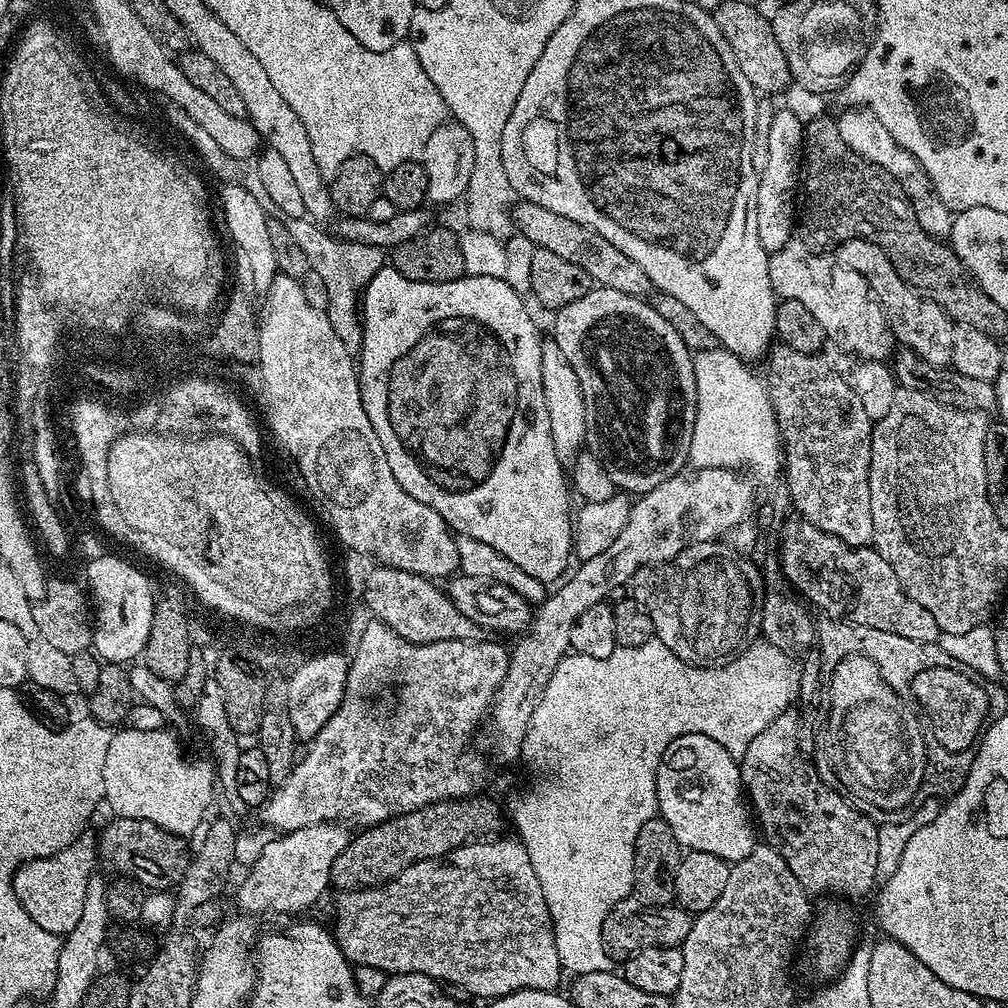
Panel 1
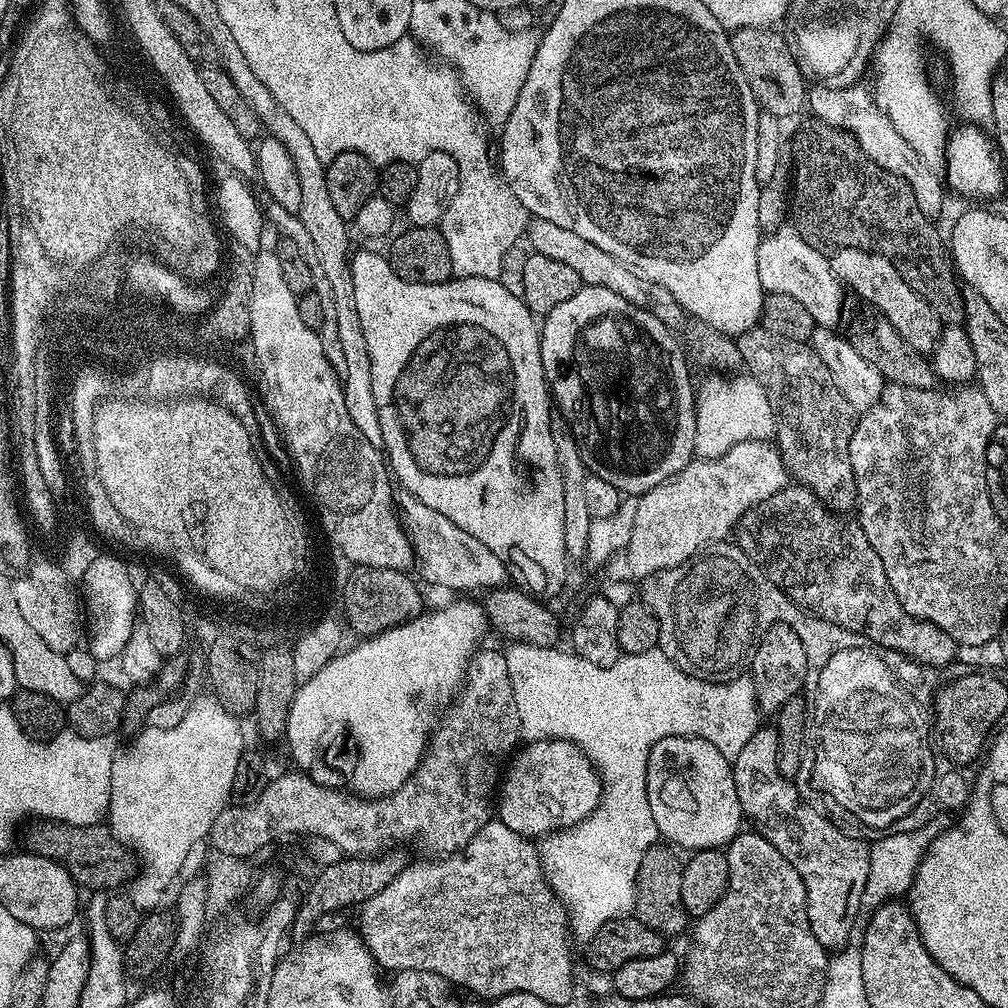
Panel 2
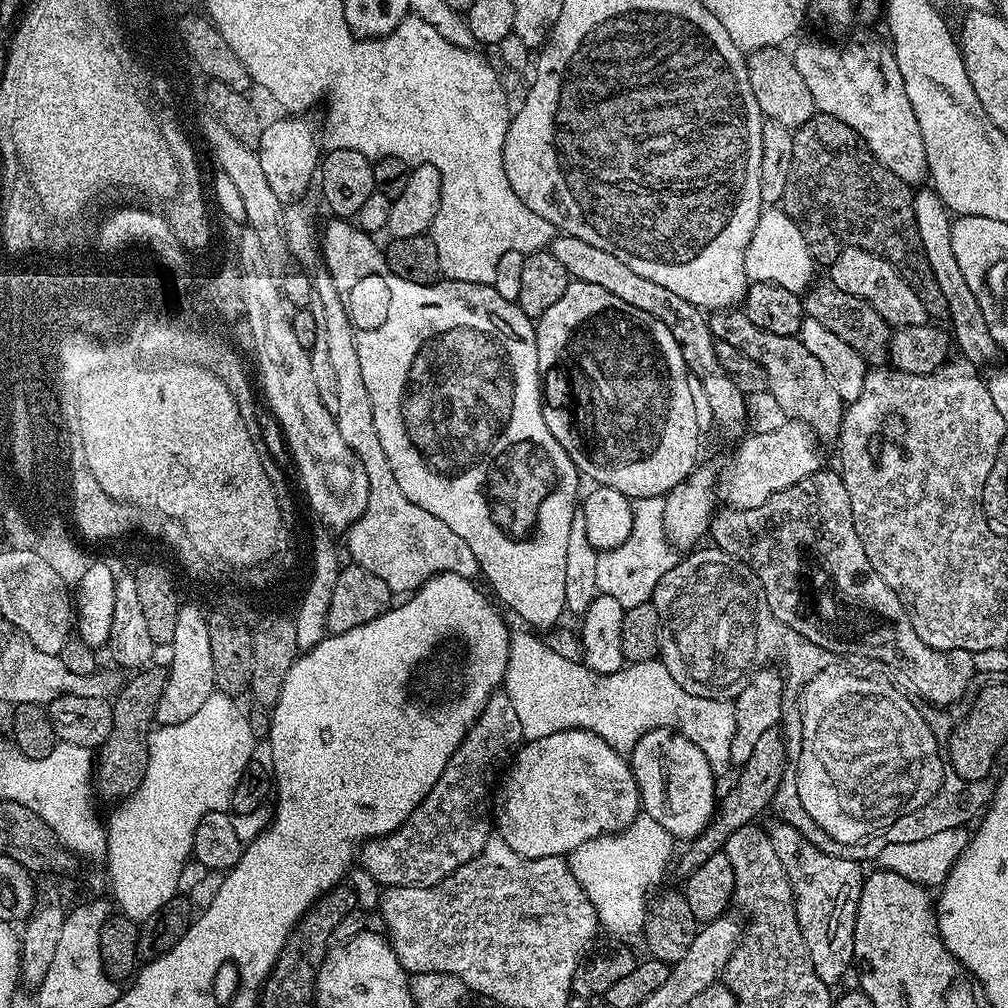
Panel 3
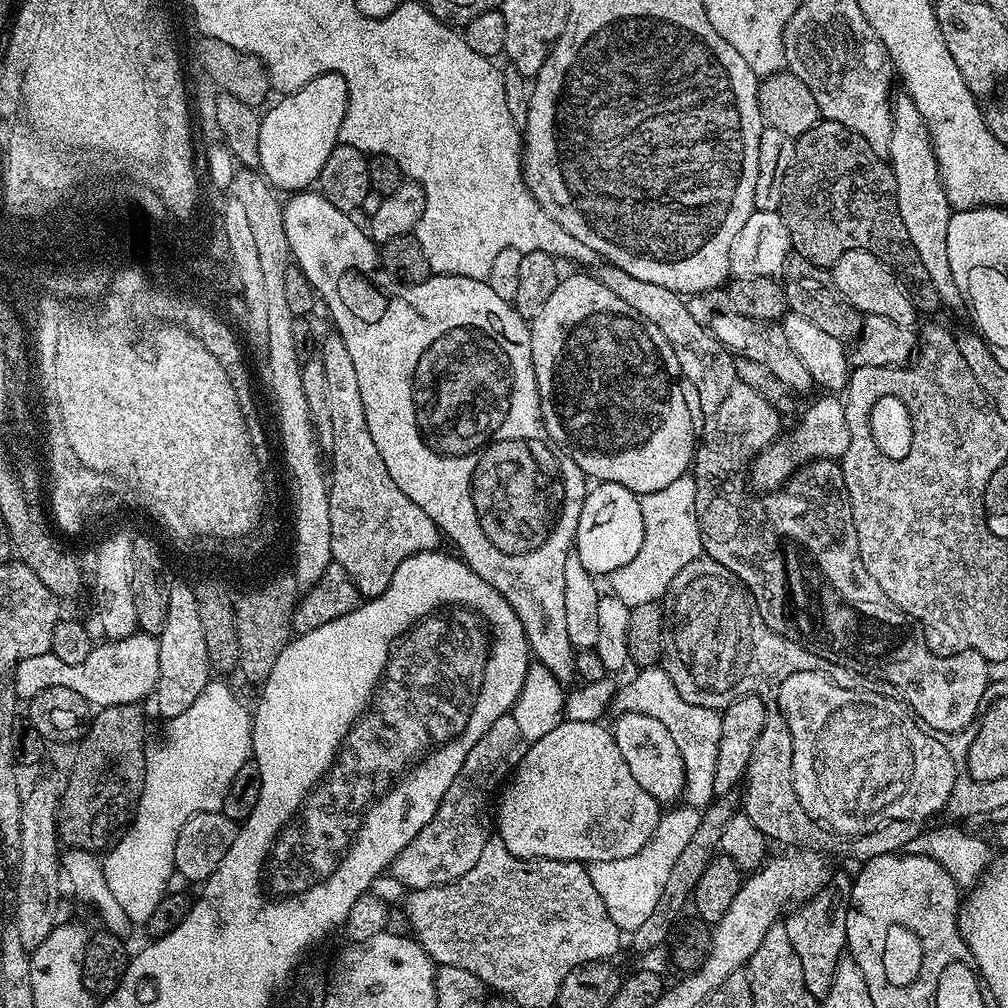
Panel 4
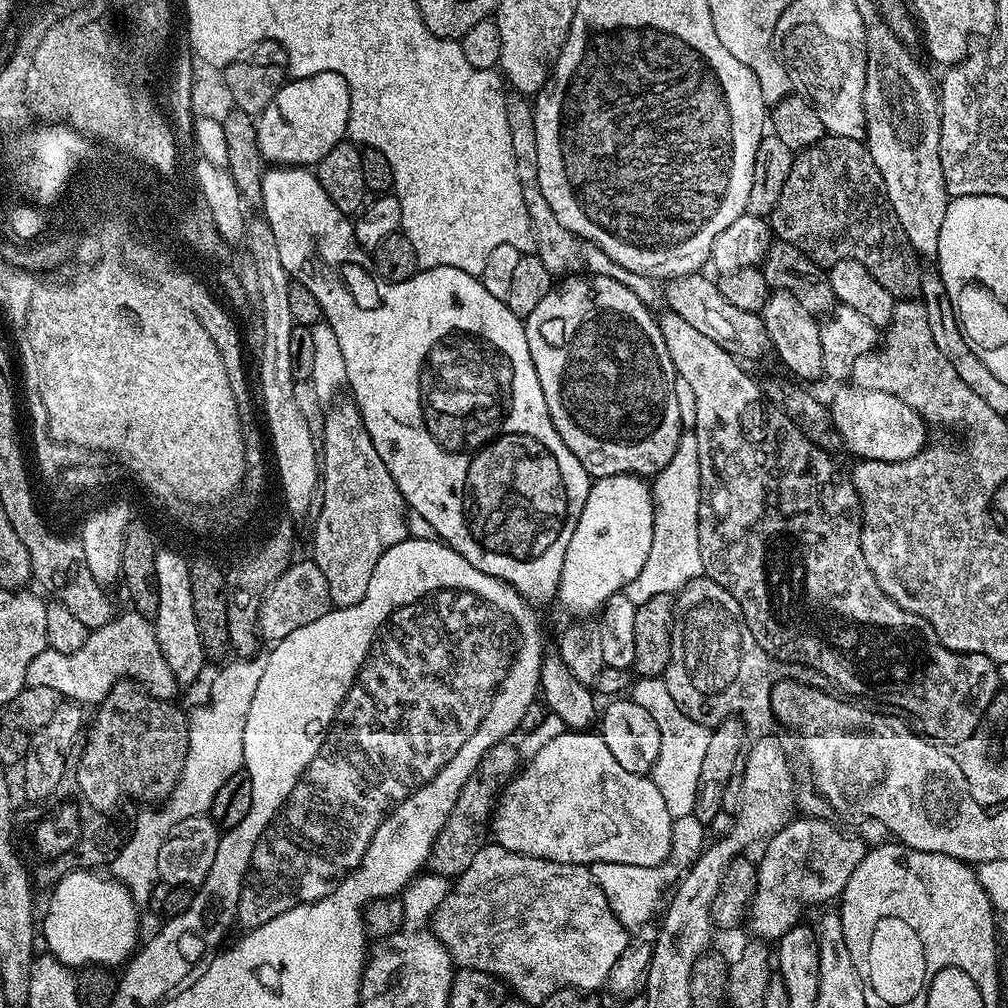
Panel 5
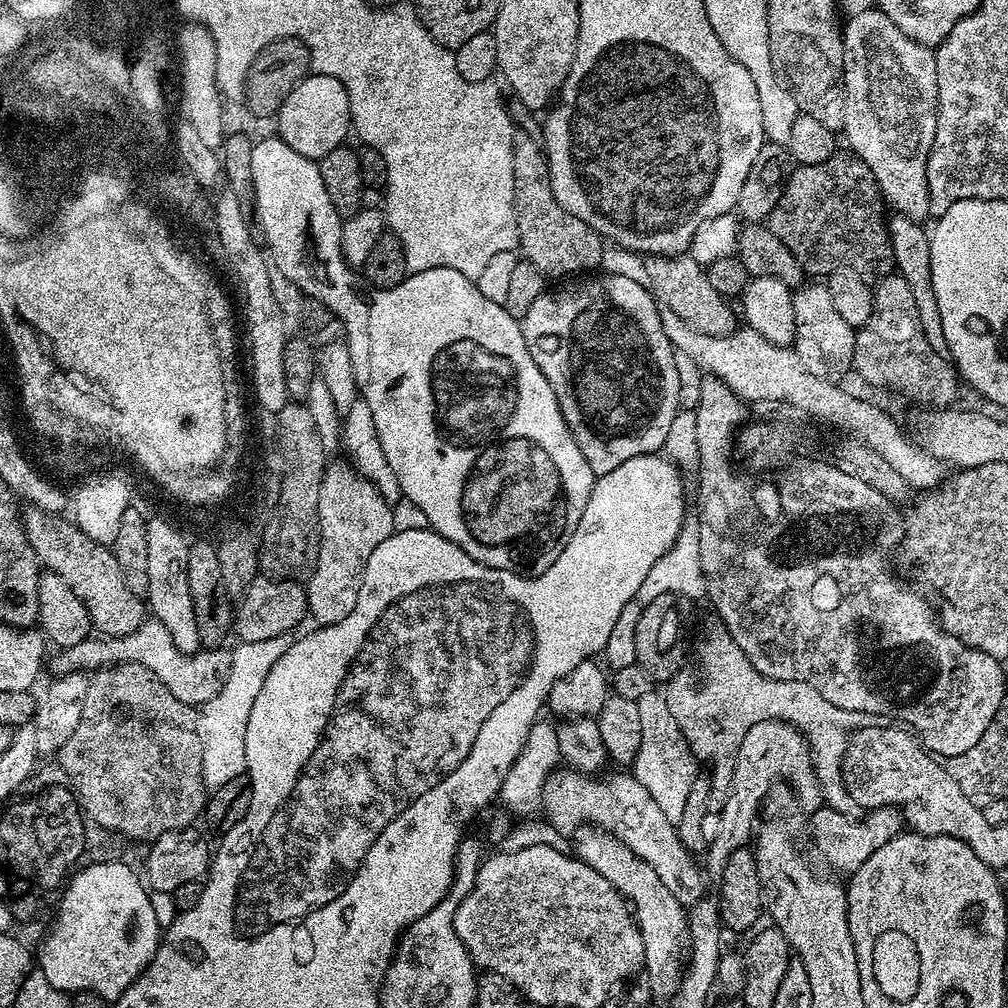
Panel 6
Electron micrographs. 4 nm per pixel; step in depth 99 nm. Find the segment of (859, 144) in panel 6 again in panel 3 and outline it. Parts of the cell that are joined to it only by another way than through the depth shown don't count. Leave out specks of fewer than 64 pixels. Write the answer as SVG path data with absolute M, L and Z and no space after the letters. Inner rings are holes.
M924 186L913 195L914 222L918 226L918 238L922 242L922 250L926 254L926 260L930 262L930 270L934 270L934 278L938 278L938 290L942 290L946 317L952 323L950 336L960 347L959 355L974 365L984 366L987 360L998 356L998 349L994 338L988 329L986 314L982 314L980 300L976 297L976 291L966 282L962 275L962 269L958 261L954 259L954 246L952 245L952 220L948 207L938 198L931 187Z

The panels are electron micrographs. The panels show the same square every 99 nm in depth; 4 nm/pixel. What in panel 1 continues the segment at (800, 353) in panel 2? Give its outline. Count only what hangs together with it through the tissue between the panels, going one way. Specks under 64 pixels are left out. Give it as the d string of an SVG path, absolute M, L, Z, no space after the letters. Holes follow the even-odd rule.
M773 343L768 360L766 387L772 409L776 415L776 427L783 440L782 464L788 468L786 487L791 507L803 519L809 520L818 530L842 538L850 546L867 548L872 544L874 518L870 518L870 454L874 422L866 414L858 394L846 386L844 379L832 369L831 363L820 361L819 355L802 354L790 350L790 346Z

